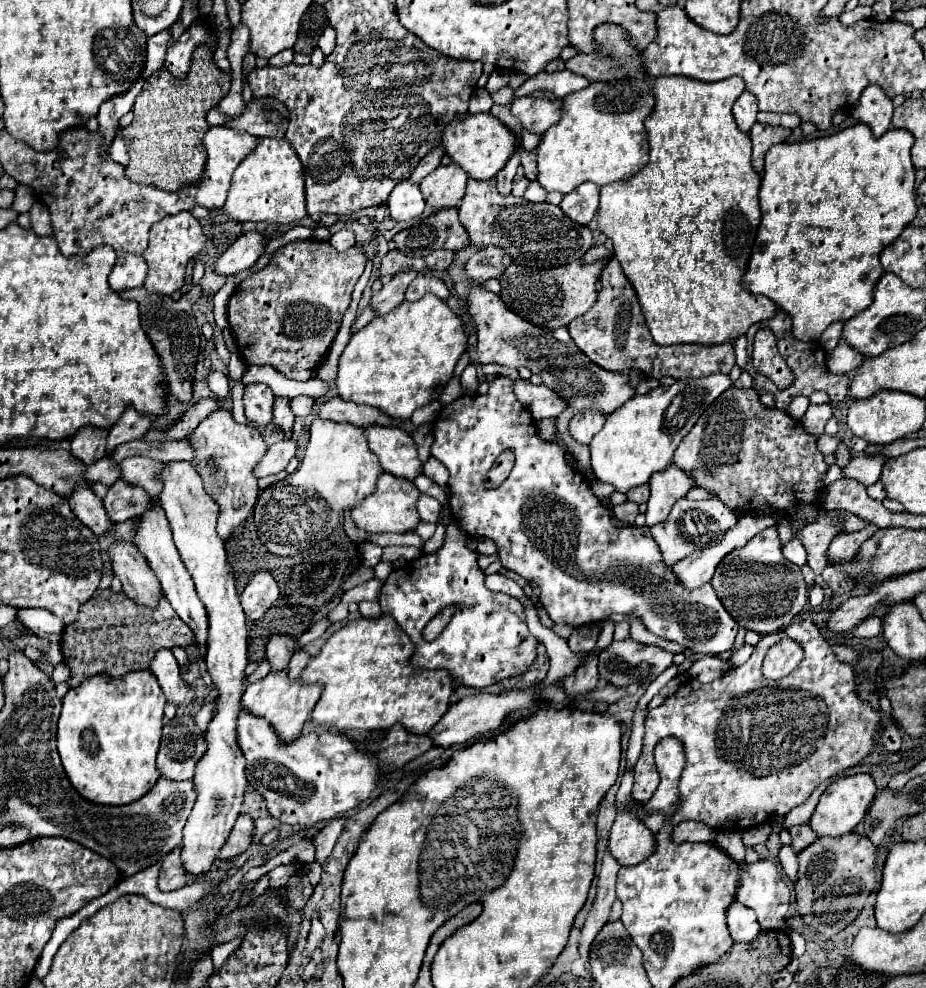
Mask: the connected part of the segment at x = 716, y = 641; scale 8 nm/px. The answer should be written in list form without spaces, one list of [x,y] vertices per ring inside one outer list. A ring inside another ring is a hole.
[[[509,380],[507,388],[493,388],[493,396],[459,396],[447,404],[433,422],[431,454],[449,470],[449,506],[453,518],[469,536],[485,536],[497,542],[503,568],[509,568],[525,580],[535,580],[541,588],[541,600],[549,618],[555,624],[579,628],[597,624],[613,614],[635,614],[643,618],[649,632],[673,640],[697,654],[725,654],[731,650],[739,624],[723,608],[711,584],[697,592],[685,592],[673,578],[673,572],[663,564],[657,542],[647,526],[615,526],[609,510],[591,492],[589,482],[575,472],[567,460],[565,450],[555,442],[545,442],[535,432],[535,422],[513,394]],[[501,450],[515,450],[515,468],[499,488],[485,488],[485,478],[501,454]]]

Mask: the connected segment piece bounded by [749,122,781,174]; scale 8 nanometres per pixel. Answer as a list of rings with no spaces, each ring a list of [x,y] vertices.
[[[755,122],[749,136],[751,136],[751,142],[753,142],[751,164],[753,164],[753,170],[755,170],[757,174],[761,174],[761,172],[763,172],[765,152],[767,152],[773,144],[781,142],[781,128],[779,128],[779,126],[767,126],[767,124]]]

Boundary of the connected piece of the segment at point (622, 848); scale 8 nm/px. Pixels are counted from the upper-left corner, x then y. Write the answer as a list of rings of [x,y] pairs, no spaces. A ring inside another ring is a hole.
[[[631,800],[631,806],[617,810],[615,824],[609,836],[609,850],[619,860],[621,866],[639,864],[645,856],[651,854],[655,842],[653,832],[639,820],[637,804]]]

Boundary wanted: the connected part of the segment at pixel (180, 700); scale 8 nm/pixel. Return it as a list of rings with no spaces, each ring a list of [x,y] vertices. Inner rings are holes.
[[[159,650],[157,656],[153,658],[149,670],[157,676],[167,702],[171,702],[175,706],[181,706],[181,704],[189,706],[195,702],[195,688],[183,680],[179,664],[171,650]]]

